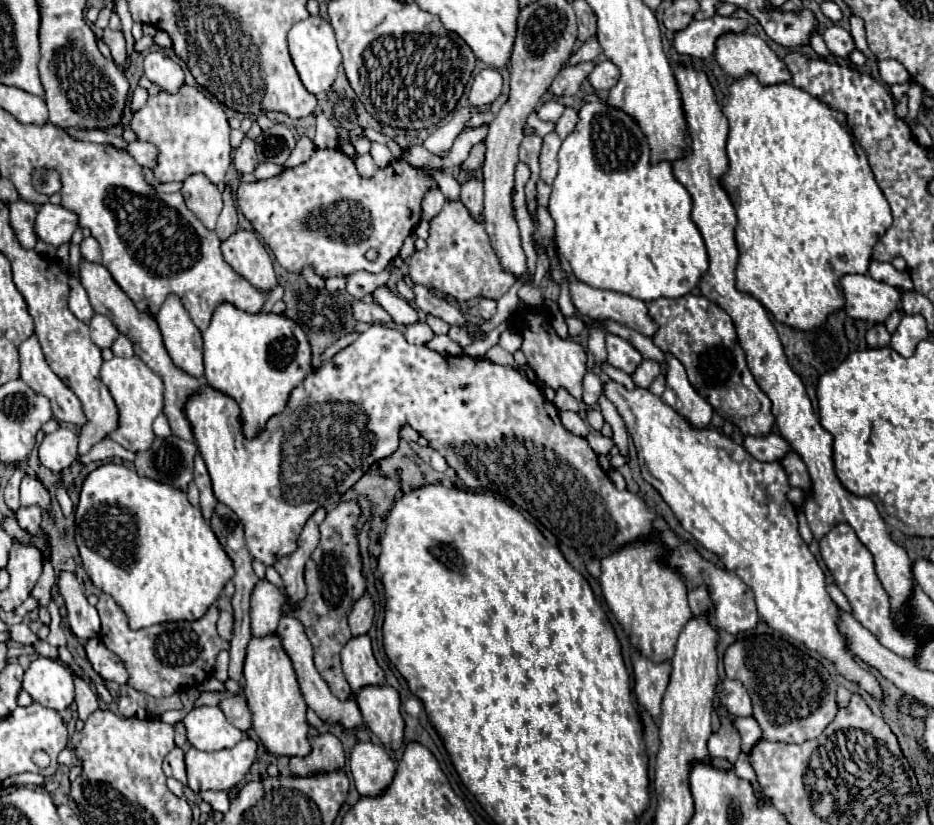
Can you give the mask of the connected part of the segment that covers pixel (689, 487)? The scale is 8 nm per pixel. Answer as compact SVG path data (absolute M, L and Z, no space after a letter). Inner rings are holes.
M608 379L604 385L602 385L602 393L606 395L606 399L610 399L612 403L614 403L614 407L618 409L618 413L620 413L620 417L624 419L624 425L626 425L626 431L628 431L628 435L632 437L632 443L634 443L634 447L636 447L636 453L638 453L638 463L640 463L640 471L642 471L642 477L662 495L662 499L668 503L668 507L674 511L674 515L678 517L678 521L680 521L680 525L700 543L700 545L704 545L710 553L716 553L718 557L720 557L720 561L724 563L724 567L728 569L728 571L734 571L752 591L754 591L754 599L756 599L756 607L758 607L758 615L772 627L772 629L776 629L776 631L780 631L780 633L784 633L784 635L788 635L788 637L792 637L792 639L796 639L796 641L800 641L800 643L804 643L808 649L814 649L814 651L818 651L822 657L826 657L828 661L832 661L834 665L836 665L836 669L838 669L838 673L842 673L846 679L850 679L850 681L854 681L854 683L858 683L864 691L868 691L872 697L876 697L876 699L882 699L882 689L880 689L880 685L878 685L878 681L876 681L876 677L872 675L872 673L868 673L868 671L864 671L860 665L858 665L858 661L848 653L848 647L846 647L846 641L842 639L842 635L840 635L840 631L838 631L838 607L836 607L836 603L830 599L830 595L826 593L826 581L824 581L824 571L818 567L818 563L816 563L816 559L814 559L814 555L808 551L808 545L800 539L800 535L798 535L798 519L796 519L796 511L794 511L794 507L792 507L792 503L786 499L786 491L790 489L790 485L788 485L788 477L786 477L786 471L784 471L784 467L780 465L780 463L758 463L742 445L738 445L738 443L734 443L730 437L726 437L726 435L720 435L718 431L714 431L714 429L702 429L702 431L698 431L698 429L694 429L694 427L690 427L690 423L686 423L686 419L682 419L682 415L678 415L672 407L666 407L666 403L662 403L662 399L660 397L656 397L656 395L652 395L648 389L634 389L634 391L628 391L624 385L620 385L620 383L616 383L616 381L612 381L612 379Z

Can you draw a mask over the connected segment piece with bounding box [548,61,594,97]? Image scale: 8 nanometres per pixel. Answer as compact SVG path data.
M588 61L588 63L578 63L578 65L570 65L570 67L564 67L556 79L552 81L550 85L550 93L554 97L562 97L562 95L576 95L582 81L588 77L588 73L594 69L594 63Z

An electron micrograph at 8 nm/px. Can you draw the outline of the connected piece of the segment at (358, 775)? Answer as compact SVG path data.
M358 741L350 755L350 773L360 797L378 797L392 783L396 765L384 747L372 741Z

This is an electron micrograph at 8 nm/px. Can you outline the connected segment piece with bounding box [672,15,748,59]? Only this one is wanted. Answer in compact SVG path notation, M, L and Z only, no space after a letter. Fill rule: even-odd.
M710 17L702 23L692 21L686 29L678 31L672 39L672 47L678 55L688 55L696 59L710 59L714 53L714 43L722 33L728 31L744 31L748 23L744 19L730 19L730 17Z

